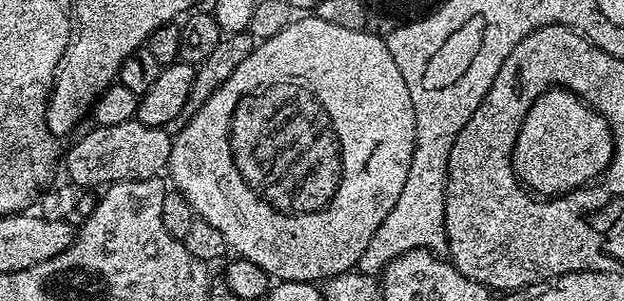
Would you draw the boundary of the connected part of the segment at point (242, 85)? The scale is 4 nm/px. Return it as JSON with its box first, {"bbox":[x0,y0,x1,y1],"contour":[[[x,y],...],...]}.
{"bbox":[169,16,415,283],"contour":[[[316,16],[296,17],[272,38],[260,41],[253,53],[245,56],[245,60],[241,60],[241,64],[233,68],[233,76],[229,76],[229,80],[225,80],[225,84],[221,84],[221,88],[217,88],[217,92],[213,92],[213,96],[209,96],[209,100],[201,104],[197,116],[182,123],[178,127],[179,135],[174,135],[169,163],[170,185],[183,194],[185,200],[189,200],[198,217],[213,224],[213,228],[217,228],[221,236],[225,236],[228,247],[235,250],[238,257],[253,260],[253,264],[257,264],[257,268],[261,268],[272,279],[318,283],[354,271],[365,248],[369,248],[369,240],[373,240],[373,232],[377,232],[385,216],[393,212],[393,204],[397,204],[401,188],[405,188],[415,151],[413,100],[409,96],[405,76],[401,76],[401,68],[397,68],[397,60],[393,60],[386,41],[369,33],[366,29],[354,31],[339,28]]]}

